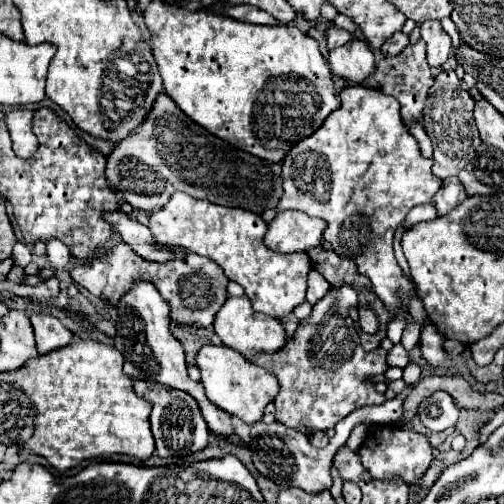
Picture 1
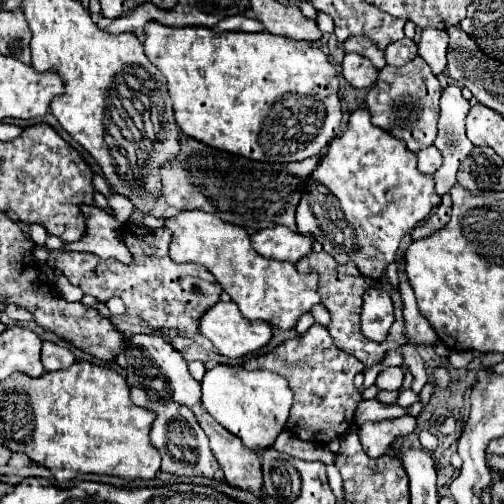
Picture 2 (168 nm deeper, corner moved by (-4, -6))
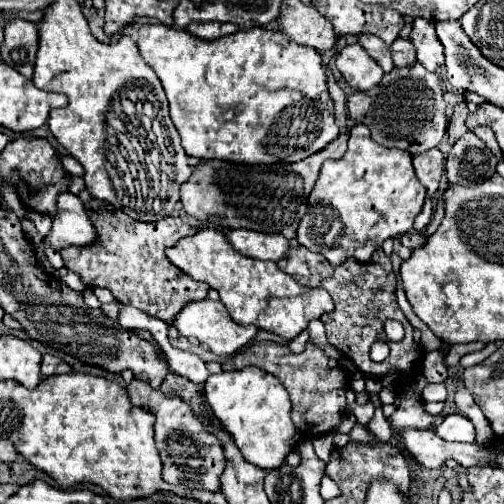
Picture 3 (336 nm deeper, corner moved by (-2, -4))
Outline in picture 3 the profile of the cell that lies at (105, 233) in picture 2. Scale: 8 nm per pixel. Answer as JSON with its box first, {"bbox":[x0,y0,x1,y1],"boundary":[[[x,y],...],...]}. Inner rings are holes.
{"bbox":[49,194,95,250],"boundary":[[[59,194],[59,214],[53,220],[53,234],[49,234],[49,244],[63,250],[67,246],[87,246],[95,242],[95,228],[89,222],[83,202],[71,194]]]}

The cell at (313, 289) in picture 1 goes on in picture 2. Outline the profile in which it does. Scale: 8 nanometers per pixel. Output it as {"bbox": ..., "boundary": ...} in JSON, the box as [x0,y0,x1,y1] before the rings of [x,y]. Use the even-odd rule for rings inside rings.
{"bbox":[311,302,329,326],"boundary":[[[321,302],[315,304],[313,310],[311,310],[311,314],[313,314],[313,318],[315,318],[317,324],[323,324],[323,326],[329,324],[329,310],[325,308],[325,304],[321,304]]]}

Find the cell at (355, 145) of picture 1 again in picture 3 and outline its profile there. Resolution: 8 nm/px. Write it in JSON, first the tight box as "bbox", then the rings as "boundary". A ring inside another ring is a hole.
{"bbox":[297,124,427,266],"boundary":[[[357,124],[349,132],[349,148],[341,160],[327,160],[321,168],[321,174],[315,182],[315,188],[309,196],[309,210],[303,216],[299,230],[297,230],[297,242],[305,246],[311,252],[319,252],[331,262],[333,266],[343,264],[347,258],[357,258],[359,262],[369,262],[371,254],[391,236],[405,234],[413,228],[415,216],[421,212],[427,188],[417,180],[413,164],[413,156],[407,154],[407,150],[397,148],[385,148],[377,144],[371,136],[367,126]]]}

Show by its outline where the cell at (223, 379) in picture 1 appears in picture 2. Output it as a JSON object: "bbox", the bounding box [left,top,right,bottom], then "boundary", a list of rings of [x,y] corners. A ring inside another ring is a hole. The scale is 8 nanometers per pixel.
{"bbox":[203,364,293,450],"boundary":[[[217,364],[203,376],[203,406],[229,432],[239,436],[251,450],[271,446],[279,432],[283,432],[293,404],[293,392],[287,380],[267,370],[245,370],[241,366]]]}

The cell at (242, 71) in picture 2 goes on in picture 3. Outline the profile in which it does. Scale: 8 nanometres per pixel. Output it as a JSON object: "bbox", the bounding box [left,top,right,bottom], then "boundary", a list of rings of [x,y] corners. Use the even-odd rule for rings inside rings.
{"bbox":[137,24,339,164],"boundary":[[[147,24],[139,28],[139,40],[137,40],[139,52],[143,60],[155,70],[159,76],[167,100],[169,100],[169,110],[171,110],[171,120],[181,136],[181,146],[187,156],[199,158],[199,160],[225,160],[225,162],[243,162],[243,164],[271,164],[271,162],[299,162],[319,150],[323,150],[329,142],[333,142],[339,136],[339,128],[333,122],[333,100],[329,98],[327,84],[325,84],[325,68],[321,64],[321,56],[317,50],[301,46],[297,42],[291,42],[283,32],[277,30],[267,30],[267,28],[253,28],[253,30],[237,30],[235,34],[217,38],[217,40],[201,40],[191,36],[187,30],[179,28],[169,28],[163,24]]]}

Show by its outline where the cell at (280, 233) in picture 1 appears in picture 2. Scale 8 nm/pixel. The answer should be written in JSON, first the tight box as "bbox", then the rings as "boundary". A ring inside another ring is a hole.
{"bbox":[253,226,313,262],"boundary":[[[273,226],[267,230],[259,230],[253,238],[253,248],[271,260],[281,262],[297,262],[313,250],[313,236],[293,232],[285,226]]]}

